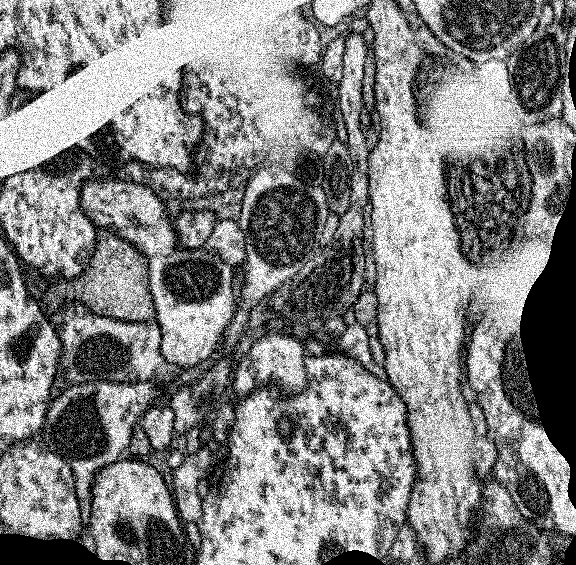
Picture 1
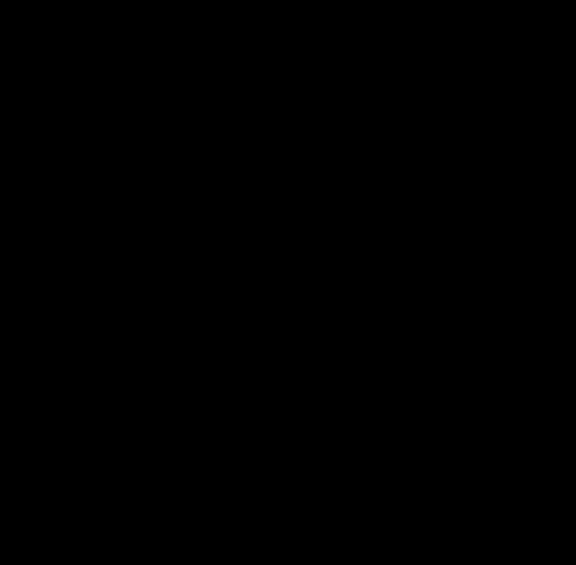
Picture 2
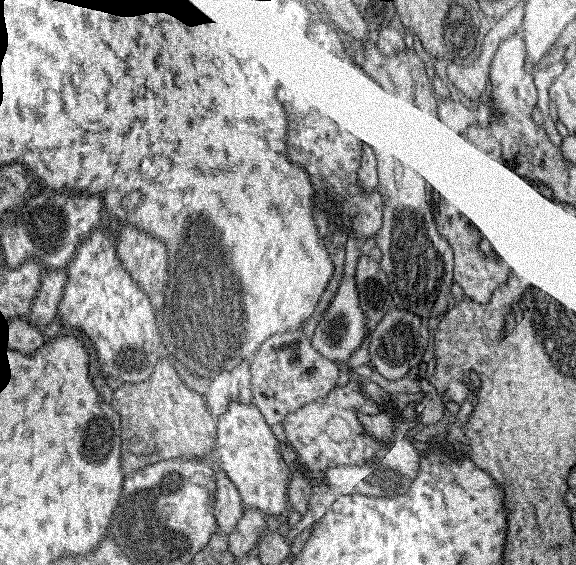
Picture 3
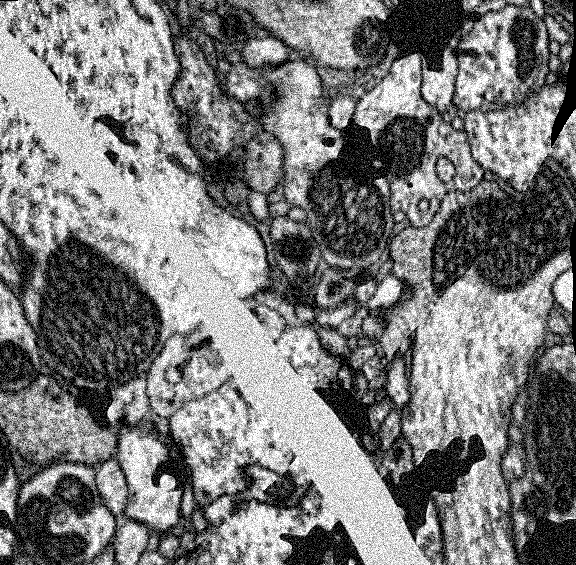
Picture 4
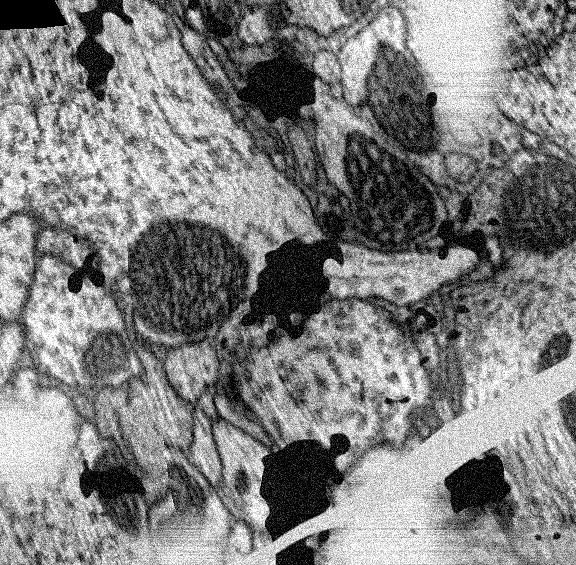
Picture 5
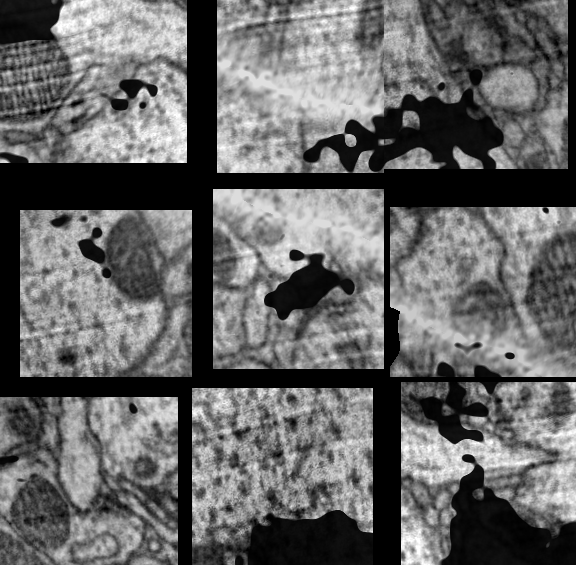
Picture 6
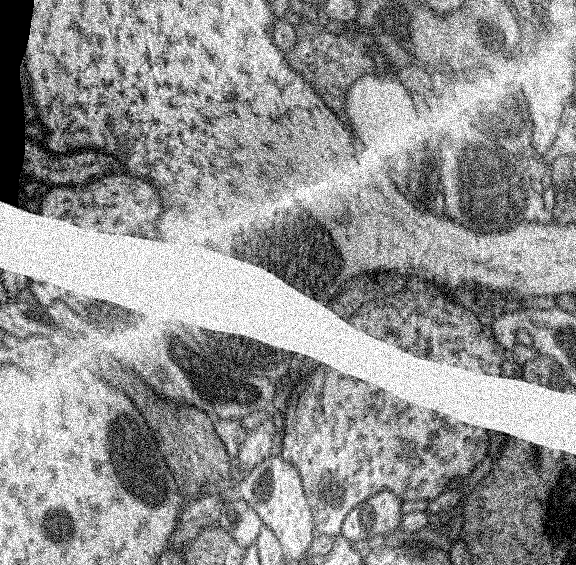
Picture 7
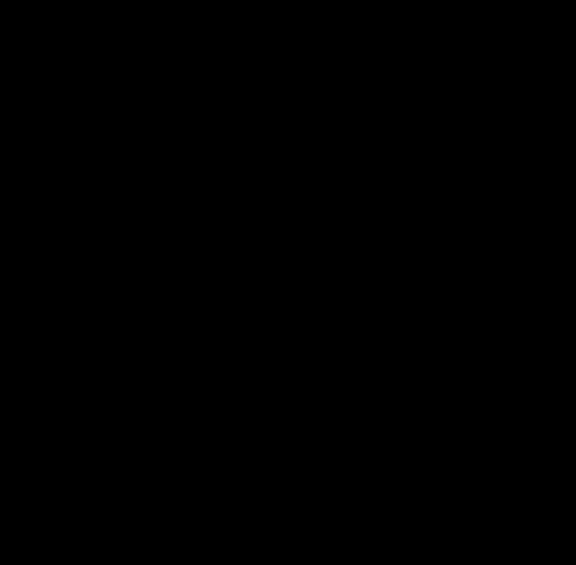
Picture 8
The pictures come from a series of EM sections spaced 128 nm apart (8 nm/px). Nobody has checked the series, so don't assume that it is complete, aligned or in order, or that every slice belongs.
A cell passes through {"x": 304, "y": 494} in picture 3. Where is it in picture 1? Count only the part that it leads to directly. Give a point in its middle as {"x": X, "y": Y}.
{"x": 226, "y": 419}

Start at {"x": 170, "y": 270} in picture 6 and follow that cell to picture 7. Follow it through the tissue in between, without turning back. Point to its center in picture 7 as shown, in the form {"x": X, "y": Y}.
{"x": 241, "y": 521}

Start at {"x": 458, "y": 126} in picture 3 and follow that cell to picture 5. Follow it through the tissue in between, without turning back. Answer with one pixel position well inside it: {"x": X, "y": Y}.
{"x": 326, "y": 64}

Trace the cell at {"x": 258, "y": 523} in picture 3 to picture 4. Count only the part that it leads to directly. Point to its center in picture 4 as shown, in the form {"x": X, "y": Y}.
{"x": 130, "y": 542}

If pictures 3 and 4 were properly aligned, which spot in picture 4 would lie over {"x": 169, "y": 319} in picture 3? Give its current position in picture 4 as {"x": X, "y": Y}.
{"x": 49, "y": 315}

